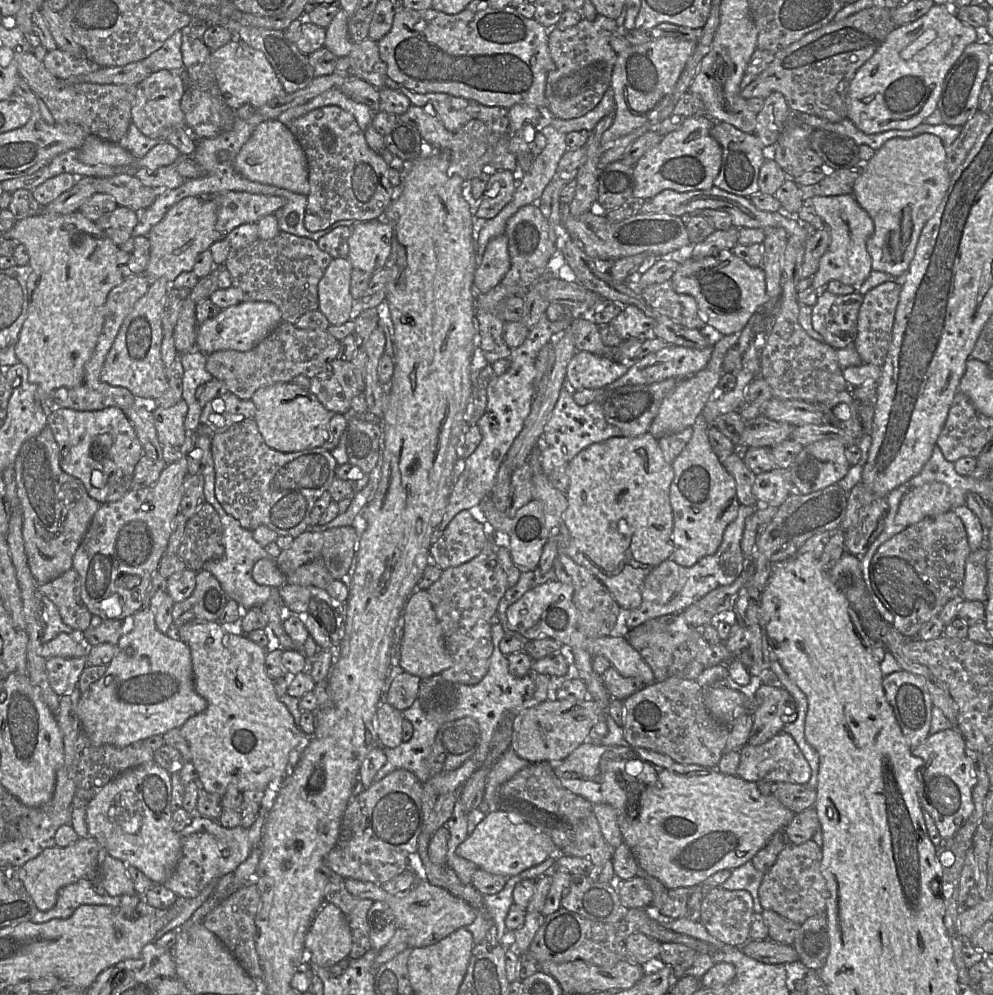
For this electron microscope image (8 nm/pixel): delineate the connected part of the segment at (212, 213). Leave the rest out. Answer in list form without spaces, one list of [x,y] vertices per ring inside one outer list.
[[[187,197],[173,205],[147,234],[150,258],[144,273],[146,278],[152,282],[164,277],[172,283],[180,273],[190,272],[198,255],[219,239],[216,220],[216,204],[210,197]]]

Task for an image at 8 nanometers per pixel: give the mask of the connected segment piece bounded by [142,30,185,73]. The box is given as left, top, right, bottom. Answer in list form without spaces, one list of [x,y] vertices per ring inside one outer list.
[[[182,30],[175,31],[158,50],[142,60],[151,73],[163,69],[185,71],[181,53],[182,36]]]

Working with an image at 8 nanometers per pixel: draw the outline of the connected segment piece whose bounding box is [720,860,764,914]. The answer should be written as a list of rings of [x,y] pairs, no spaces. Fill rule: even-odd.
[[[748,861],[740,867],[731,870],[730,877],[720,885],[725,890],[745,890],[753,900],[754,913],[761,914],[764,910],[759,902],[758,889],[764,874],[758,871],[752,861]]]

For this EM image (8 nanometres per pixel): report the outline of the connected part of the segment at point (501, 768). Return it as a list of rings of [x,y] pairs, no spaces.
[[[509,748],[493,765],[487,777],[484,794],[484,801],[487,802],[489,811],[500,810],[499,787],[529,764],[529,761],[520,758],[512,748]]]

